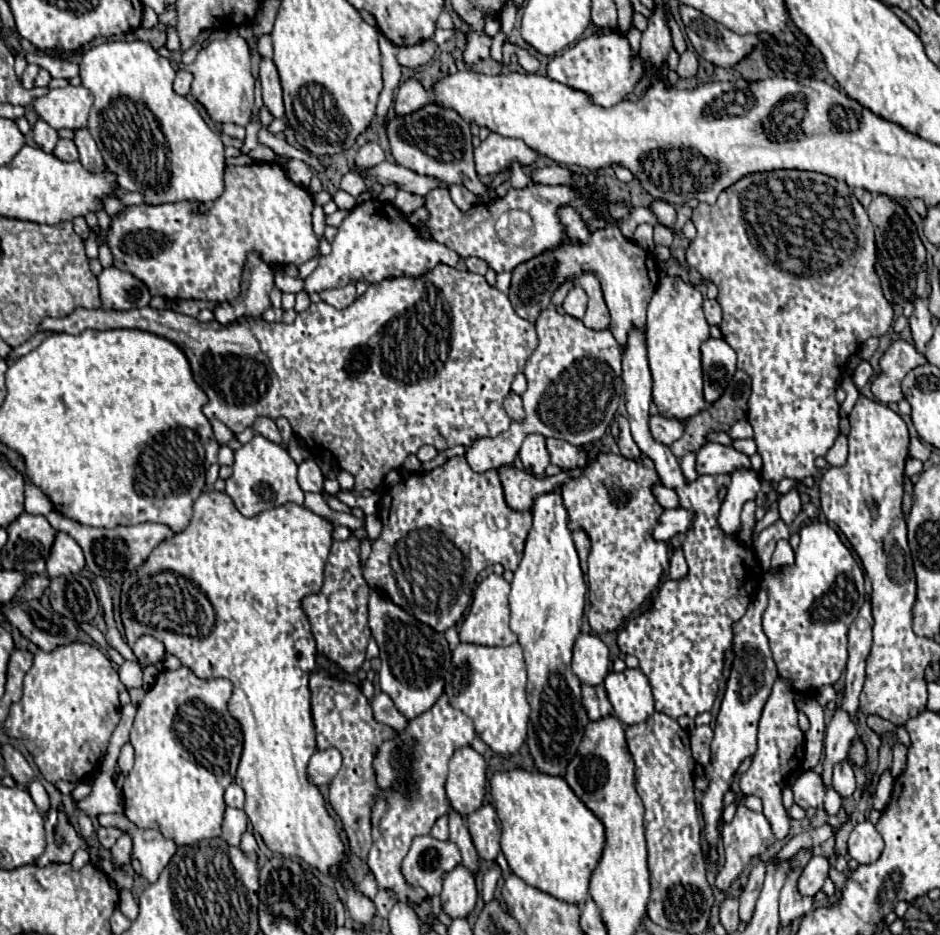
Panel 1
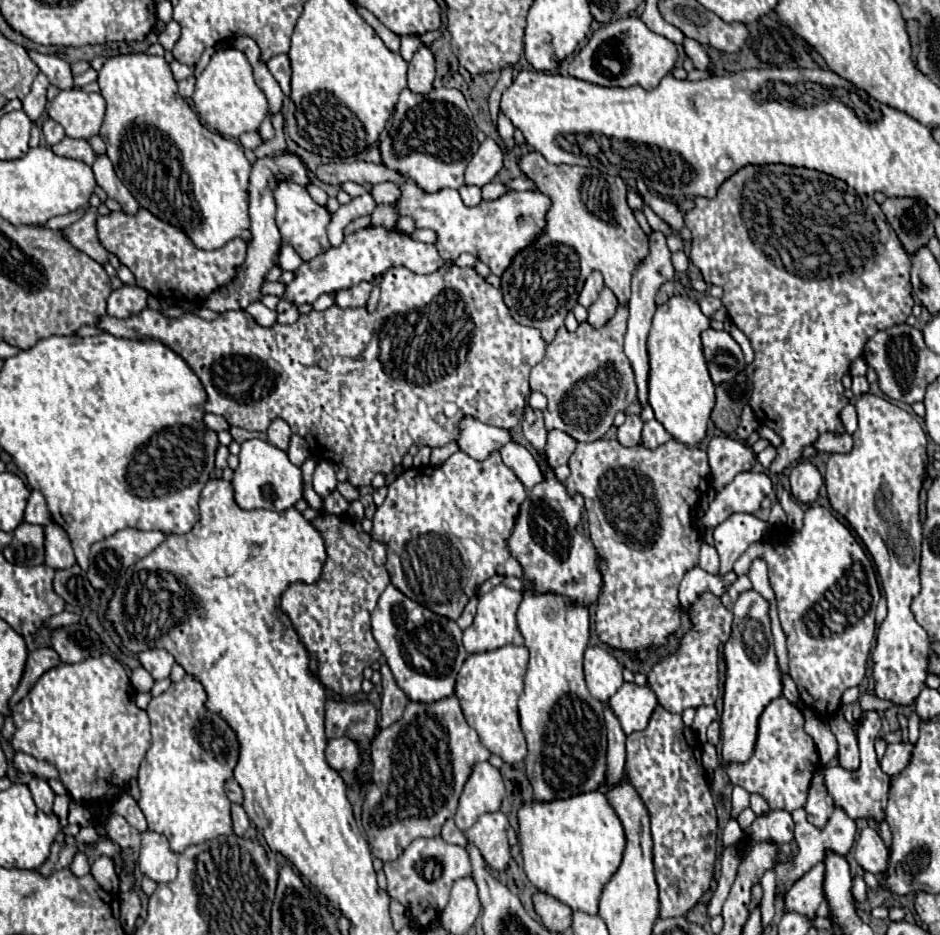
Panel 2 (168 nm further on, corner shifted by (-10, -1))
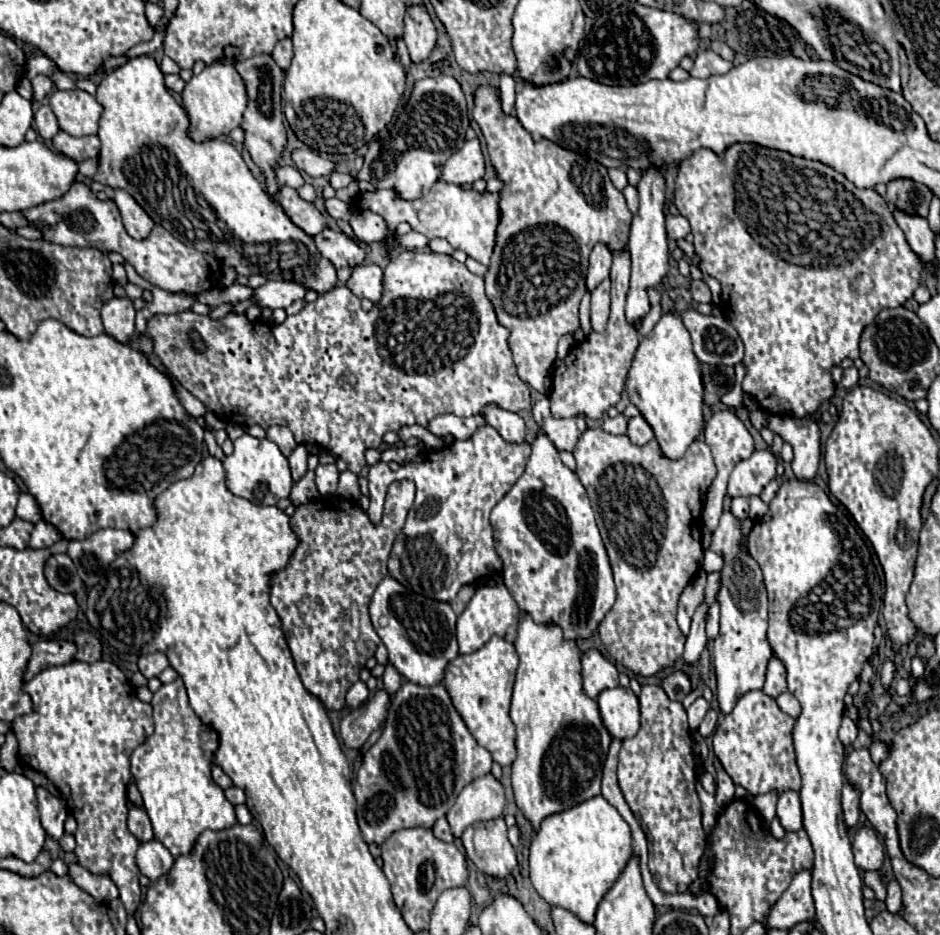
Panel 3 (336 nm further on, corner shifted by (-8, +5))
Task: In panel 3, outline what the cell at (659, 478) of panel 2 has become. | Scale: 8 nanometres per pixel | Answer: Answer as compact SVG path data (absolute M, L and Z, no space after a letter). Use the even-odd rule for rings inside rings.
M587 428L587 432L581 434L573 456L577 462L575 474L589 494L617 585L613 608L599 626L601 642L609 656L623 664L629 672L645 678L653 676L663 668L673 666L683 652L685 636L681 634L675 616L681 592L703 564L701 506L707 488L717 476L711 450L705 440L695 440L681 460L665 460L655 440L645 446L635 446L627 436L607 434L601 428Z

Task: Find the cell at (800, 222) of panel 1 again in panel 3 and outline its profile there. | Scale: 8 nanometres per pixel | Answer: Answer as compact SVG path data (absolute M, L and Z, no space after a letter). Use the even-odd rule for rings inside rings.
M737 142L731 144L723 154L715 154L709 148L695 150L689 158L681 160L679 172L675 178L675 206L679 208L679 214L685 216L691 222L691 234L695 236L695 250L701 256L701 272L707 272L709 276L717 278L721 282L721 312L727 316L727 320L735 326L739 332L745 356L745 378L743 378L743 390L751 394L759 408L769 414L791 414L797 418L803 418L807 414L813 414L821 404L829 402L833 398L835 382L831 378L831 366L841 364L843 358L857 358L859 350L859 336L865 328L865 324L871 324L873 318L883 308L897 308L903 306L915 292L915 288L921 282L923 262L921 258L911 250L911 246L905 240L905 234L897 226L893 212L889 204L873 190L873 188L857 188L851 184L845 176L835 172L833 168L805 160L799 156L791 156L789 152L775 150L775 148L763 148L749 142Z

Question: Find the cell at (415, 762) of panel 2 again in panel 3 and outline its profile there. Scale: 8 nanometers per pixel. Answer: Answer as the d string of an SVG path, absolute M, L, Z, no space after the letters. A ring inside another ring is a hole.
M405 680L391 700L383 736L363 756L361 770L357 772L353 784L357 800L357 820L365 842L383 844L393 832L403 828L431 828L437 818L449 812L449 808L455 804L455 798L469 782L491 772L491 764L493 760L489 752L473 740L459 712L453 708L443 684L419 686Z

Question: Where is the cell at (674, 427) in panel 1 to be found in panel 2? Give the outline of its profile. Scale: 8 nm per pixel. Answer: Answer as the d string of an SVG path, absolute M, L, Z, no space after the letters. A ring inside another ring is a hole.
M649 420L643 424L643 446L647 448L657 448L663 446L665 442L669 442L673 436L663 428L661 422L657 420Z

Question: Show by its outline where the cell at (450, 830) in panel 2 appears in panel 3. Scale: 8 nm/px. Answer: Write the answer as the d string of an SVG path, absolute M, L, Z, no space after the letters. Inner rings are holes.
M441 818L441 820L437 820L435 824L433 824L433 834L439 838L439 840L443 840L443 842L455 842L455 836L451 834L451 828L449 828L449 822L447 822L447 818Z

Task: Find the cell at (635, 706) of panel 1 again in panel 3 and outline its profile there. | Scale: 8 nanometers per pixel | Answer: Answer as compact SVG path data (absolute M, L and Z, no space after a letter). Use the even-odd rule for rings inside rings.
M617 686L601 692L601 696L597 696L597 706L611 738L623 742L639 732L639 704L637 696L629 688Z

